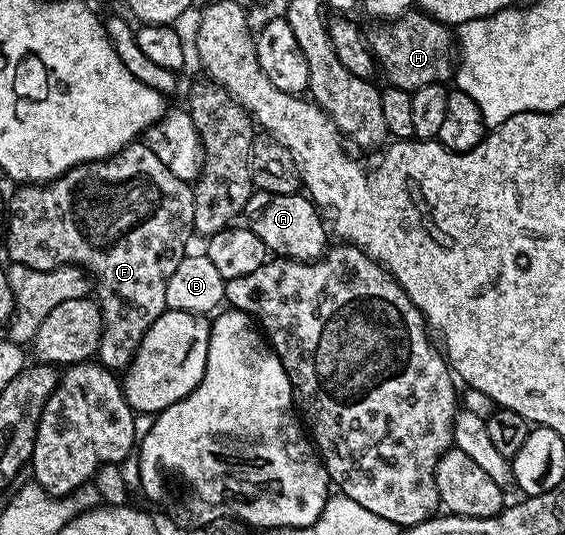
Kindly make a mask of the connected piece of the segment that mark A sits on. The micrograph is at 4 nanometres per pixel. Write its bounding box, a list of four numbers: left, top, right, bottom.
[245,191,329,263]

